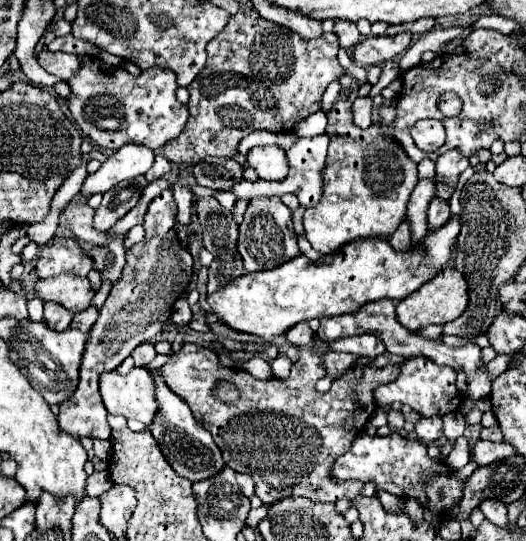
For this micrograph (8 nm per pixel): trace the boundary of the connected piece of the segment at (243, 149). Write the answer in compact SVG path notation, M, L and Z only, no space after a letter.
M265 130L254 131L240 142L238 154L233 158L245 167L247 165L246 155L250 149L256 146L273 145L273 143L273 134L271 132Z

